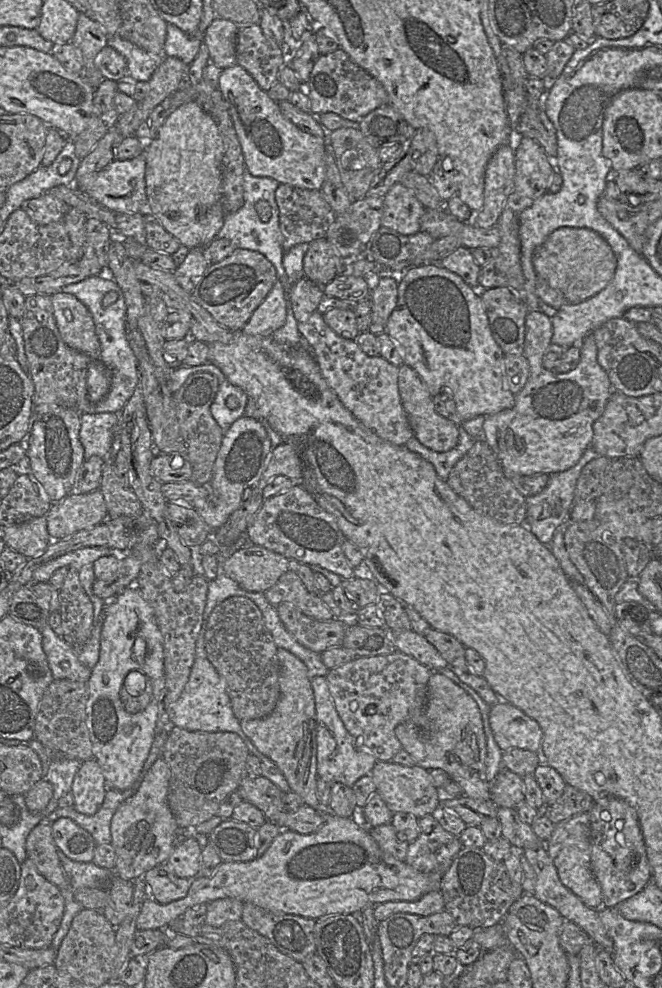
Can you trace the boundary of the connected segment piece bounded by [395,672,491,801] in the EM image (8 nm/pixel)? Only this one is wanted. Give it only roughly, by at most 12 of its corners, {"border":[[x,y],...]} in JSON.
{"border":[[432,672],[424,708],[395,735],[426,770],[488,801],[475,700]]}

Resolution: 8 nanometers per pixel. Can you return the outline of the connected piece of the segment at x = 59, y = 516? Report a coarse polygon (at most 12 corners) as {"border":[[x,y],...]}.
{"border":[[98,489],[52,503],[46,519],[54,541],[108,519]]}

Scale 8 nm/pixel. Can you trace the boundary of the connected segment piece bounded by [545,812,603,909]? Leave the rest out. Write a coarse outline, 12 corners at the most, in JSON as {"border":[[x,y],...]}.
{"border":[[588,812],[555,825],[545,843],[559,878],[603,907],[591,868]]}

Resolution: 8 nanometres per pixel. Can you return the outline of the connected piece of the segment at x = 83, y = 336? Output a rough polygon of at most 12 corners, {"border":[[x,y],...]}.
{"border":[[66,292],[51,296],[66,345],[100,359],[88,308]]}

